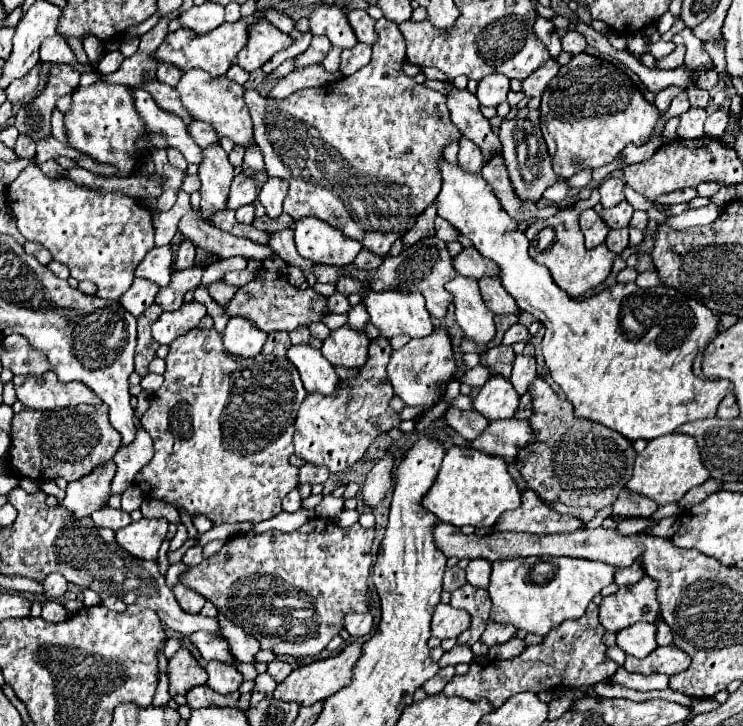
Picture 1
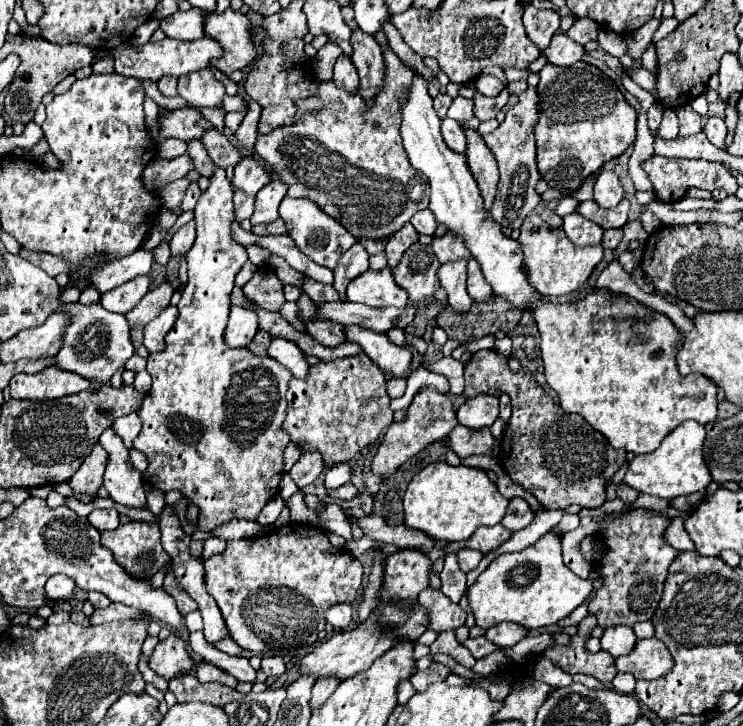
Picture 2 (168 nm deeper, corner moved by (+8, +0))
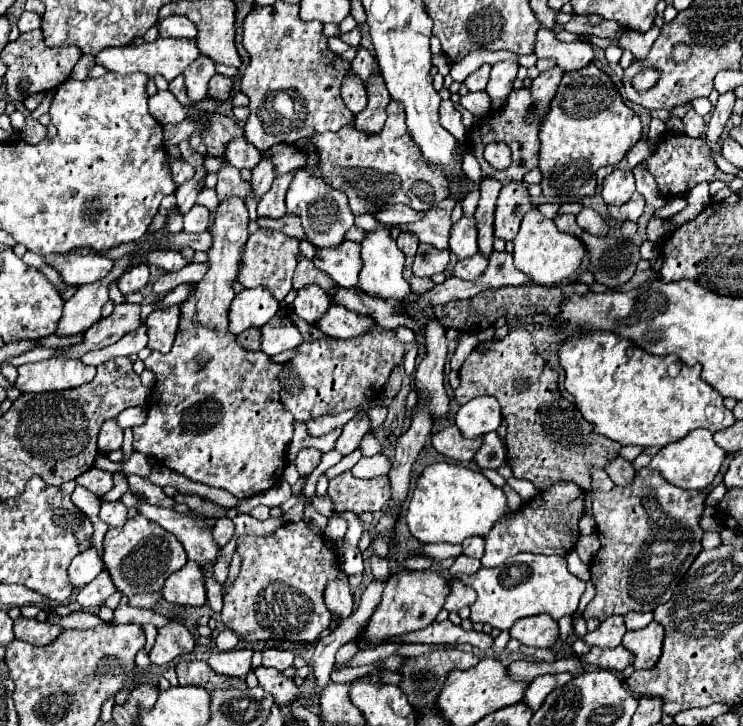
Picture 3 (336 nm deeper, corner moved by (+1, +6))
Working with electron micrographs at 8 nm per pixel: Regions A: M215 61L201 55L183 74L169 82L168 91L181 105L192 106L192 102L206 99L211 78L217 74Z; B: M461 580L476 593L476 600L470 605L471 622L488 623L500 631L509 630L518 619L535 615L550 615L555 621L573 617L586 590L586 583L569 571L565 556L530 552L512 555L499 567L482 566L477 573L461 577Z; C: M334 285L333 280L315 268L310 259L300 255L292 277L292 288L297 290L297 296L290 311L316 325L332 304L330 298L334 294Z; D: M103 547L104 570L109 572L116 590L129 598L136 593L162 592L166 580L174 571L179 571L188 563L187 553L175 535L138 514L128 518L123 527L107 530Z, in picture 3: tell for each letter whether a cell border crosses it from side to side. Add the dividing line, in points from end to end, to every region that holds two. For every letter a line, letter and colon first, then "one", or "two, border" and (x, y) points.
A: two, border (181, 74), (184, 76), (185, 92), (192, 101)
B: one
C: two, border (297, 290), (306, 284), (314, 283), (320, 286), (329, 298)
D: one

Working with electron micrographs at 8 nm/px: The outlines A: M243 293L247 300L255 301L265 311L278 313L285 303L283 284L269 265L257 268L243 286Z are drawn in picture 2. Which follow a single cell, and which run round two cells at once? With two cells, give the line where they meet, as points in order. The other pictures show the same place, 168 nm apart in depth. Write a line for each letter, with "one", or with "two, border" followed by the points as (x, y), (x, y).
A: one

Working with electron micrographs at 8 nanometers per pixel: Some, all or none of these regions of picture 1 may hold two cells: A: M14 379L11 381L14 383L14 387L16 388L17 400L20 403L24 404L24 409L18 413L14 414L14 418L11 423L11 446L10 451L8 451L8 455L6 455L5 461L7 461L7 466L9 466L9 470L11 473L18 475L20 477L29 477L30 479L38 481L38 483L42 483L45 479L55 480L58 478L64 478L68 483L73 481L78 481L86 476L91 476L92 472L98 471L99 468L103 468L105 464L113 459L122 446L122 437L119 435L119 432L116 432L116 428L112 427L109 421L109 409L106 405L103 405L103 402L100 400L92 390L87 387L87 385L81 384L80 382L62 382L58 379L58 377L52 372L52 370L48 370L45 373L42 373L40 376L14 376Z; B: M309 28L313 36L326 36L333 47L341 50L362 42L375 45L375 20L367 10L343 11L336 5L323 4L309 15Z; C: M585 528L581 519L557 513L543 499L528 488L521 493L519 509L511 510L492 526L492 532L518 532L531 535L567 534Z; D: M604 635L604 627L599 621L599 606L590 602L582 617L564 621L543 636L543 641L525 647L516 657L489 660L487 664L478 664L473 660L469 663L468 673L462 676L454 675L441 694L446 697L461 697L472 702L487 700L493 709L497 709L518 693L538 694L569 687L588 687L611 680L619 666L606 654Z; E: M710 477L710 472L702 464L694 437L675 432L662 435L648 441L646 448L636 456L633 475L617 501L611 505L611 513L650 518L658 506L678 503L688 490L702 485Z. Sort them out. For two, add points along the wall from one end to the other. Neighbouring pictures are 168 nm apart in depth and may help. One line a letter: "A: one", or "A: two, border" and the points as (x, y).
A: two, border (102, 404), (82, 403), (47, 411), (25, 408)
B: two, border (347, 12), (346, 18), (358, 42)
C: one
D: one
E: two, border (626, 487), (628, 491), (647, 496), (659, 505)

